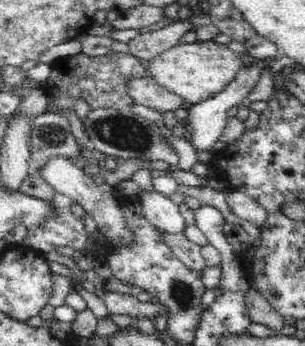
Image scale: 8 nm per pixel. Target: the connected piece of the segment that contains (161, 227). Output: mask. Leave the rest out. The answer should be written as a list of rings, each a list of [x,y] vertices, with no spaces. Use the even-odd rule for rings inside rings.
[[[139,189],[135,194],[143,210],[143,217],[150,221],[159,231],[166,233],[183,233],[185,220],[179,211],[178,204],[174,203],[169,196],[158,191],[150,192]]]

